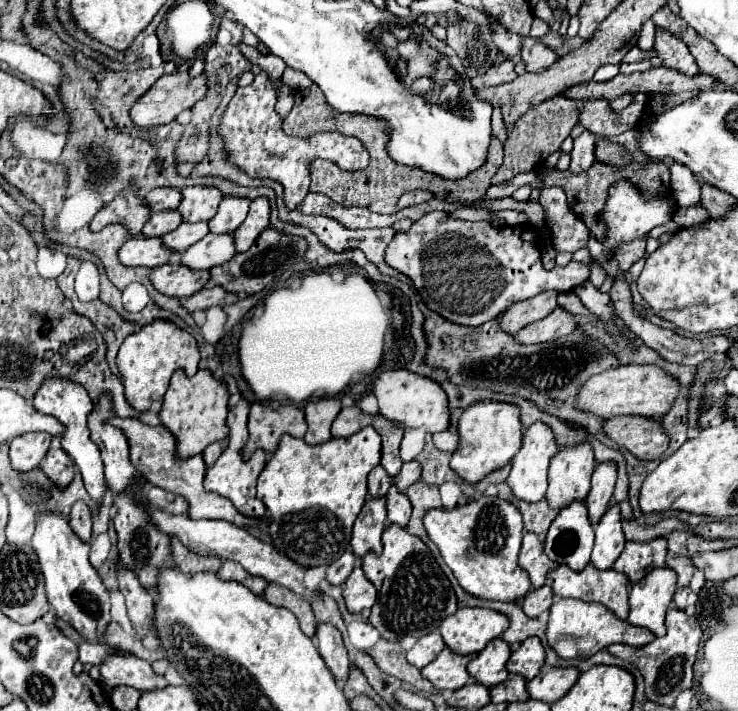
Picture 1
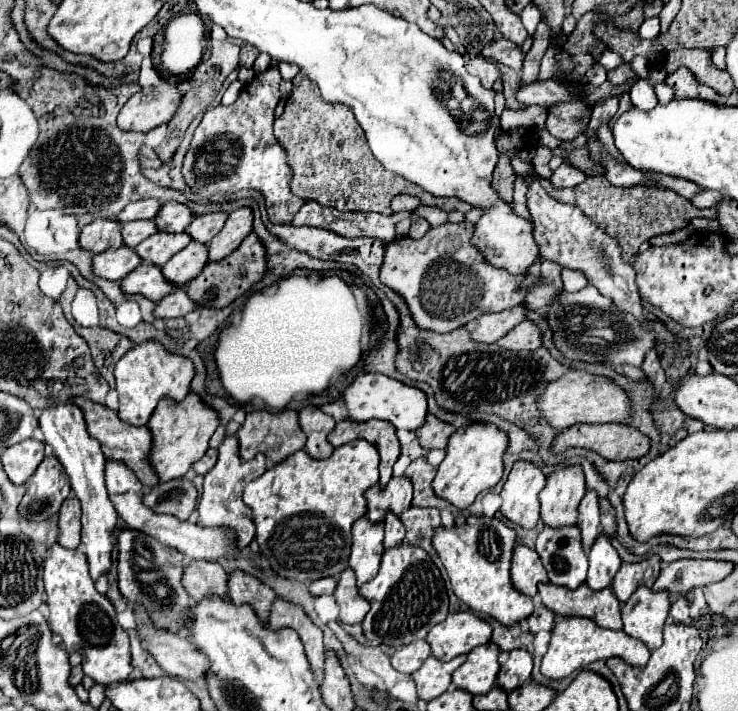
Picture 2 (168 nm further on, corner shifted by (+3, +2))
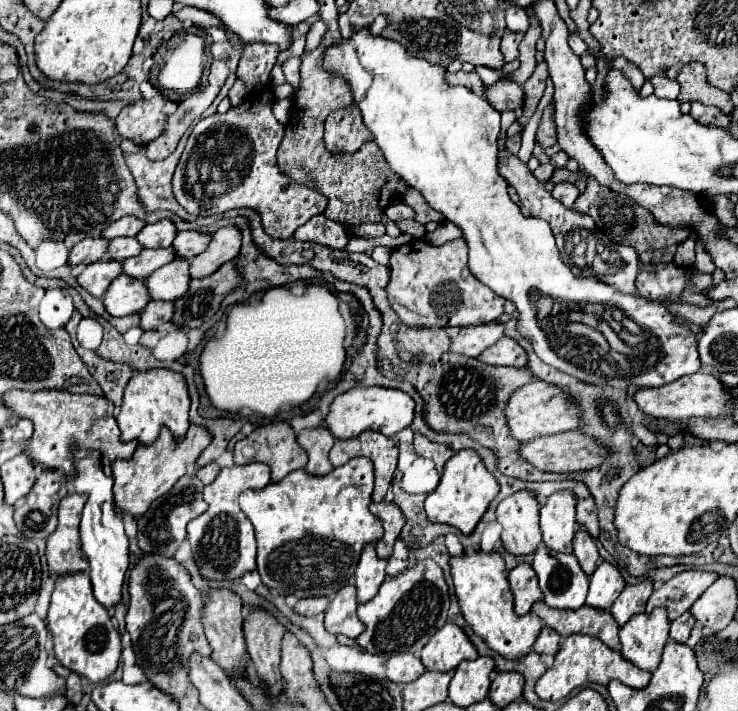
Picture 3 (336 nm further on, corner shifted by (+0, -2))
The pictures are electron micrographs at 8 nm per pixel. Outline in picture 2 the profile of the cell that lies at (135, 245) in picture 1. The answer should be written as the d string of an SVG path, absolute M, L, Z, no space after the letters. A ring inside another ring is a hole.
M122 245L118 249L108 249L104 253L96 253L92 269L96 269L98 277L110 279L110 281L120 281L140 263L142 263L142 259L136 253L136 249Z

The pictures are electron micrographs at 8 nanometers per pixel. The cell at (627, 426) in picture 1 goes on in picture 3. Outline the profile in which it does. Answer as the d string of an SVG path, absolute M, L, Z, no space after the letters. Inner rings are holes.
M567 431L567 433L559 433L559 435L547 435L547 437L537 437L533 441L521 443L517 453L521 455L521 459L525 459L527 463L531 463L533 467L537 467L539 471L551 471L551 473L571 473L571 471L587 471L597 467L599 463L605 461L607 451L603 447L599 447L591 437L579 433L579 431Z

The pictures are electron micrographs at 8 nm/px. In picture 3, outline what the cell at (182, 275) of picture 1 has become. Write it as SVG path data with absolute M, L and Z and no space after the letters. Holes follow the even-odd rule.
M119 275L111 281L107 293L103 295L103 305L111 317L125 317L139 313L139 309L147 305L147 299L149 297L143 281Z

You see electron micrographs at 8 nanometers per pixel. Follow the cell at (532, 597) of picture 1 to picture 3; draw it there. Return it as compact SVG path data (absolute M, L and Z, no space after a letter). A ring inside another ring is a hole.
M543 627L541 637L535 641L533 651L539 655L555 655L559 651L559 645L561 645L561 637L557 633L551 633L551 629Z

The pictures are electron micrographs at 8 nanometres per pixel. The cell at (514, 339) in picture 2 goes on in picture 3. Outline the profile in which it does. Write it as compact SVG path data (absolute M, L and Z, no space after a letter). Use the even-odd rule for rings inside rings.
M501 337L495 345L485 349L477 359L481 363L487 363L493 367L515 367L515 369L519 369L519 367L525 367L527 353L517 341L513 341L509 337Z

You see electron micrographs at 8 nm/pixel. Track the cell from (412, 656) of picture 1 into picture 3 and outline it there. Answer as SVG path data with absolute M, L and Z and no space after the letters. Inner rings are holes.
M411 653L393 655L385 665L385 675L393 683L411 683L425 671L423 663Z

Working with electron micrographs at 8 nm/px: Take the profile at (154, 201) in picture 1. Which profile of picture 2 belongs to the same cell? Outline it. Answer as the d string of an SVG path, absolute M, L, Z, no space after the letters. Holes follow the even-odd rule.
M144 199L144 201L136 201L132 205L126 205L124 211L116 217L122 223L134 221L134 219L154 219L156 213L160 211L162 203L158 199Z

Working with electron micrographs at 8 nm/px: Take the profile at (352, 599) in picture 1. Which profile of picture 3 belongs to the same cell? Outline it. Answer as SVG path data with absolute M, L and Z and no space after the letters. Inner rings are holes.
M347 585L335 595L331 607L325 613L325 629L333 635L345 635L349 639L357 639L363 633L365 625L357 619L355 611L357 611L355 587Z

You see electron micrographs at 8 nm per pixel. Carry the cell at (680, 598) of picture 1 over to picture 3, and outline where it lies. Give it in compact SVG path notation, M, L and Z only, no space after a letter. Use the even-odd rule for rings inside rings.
M689 613L681 615L675 623L671 623L671 639L675 643L685 643L689 639L689 633L691 633L693 625L695 625L695 619Z

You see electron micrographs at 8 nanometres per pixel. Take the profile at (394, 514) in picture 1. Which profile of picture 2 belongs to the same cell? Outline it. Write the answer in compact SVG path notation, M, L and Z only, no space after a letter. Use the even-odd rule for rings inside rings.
M386 513L388 517L384 519L384 523L386 523L386 535L384 535L384 547L388 549L388 547L394 547L394 545L398 545L398 543L402 543L404 541L404 525L402 525L402 521L400 521L400 517L398 515L394 515L394 513Z

